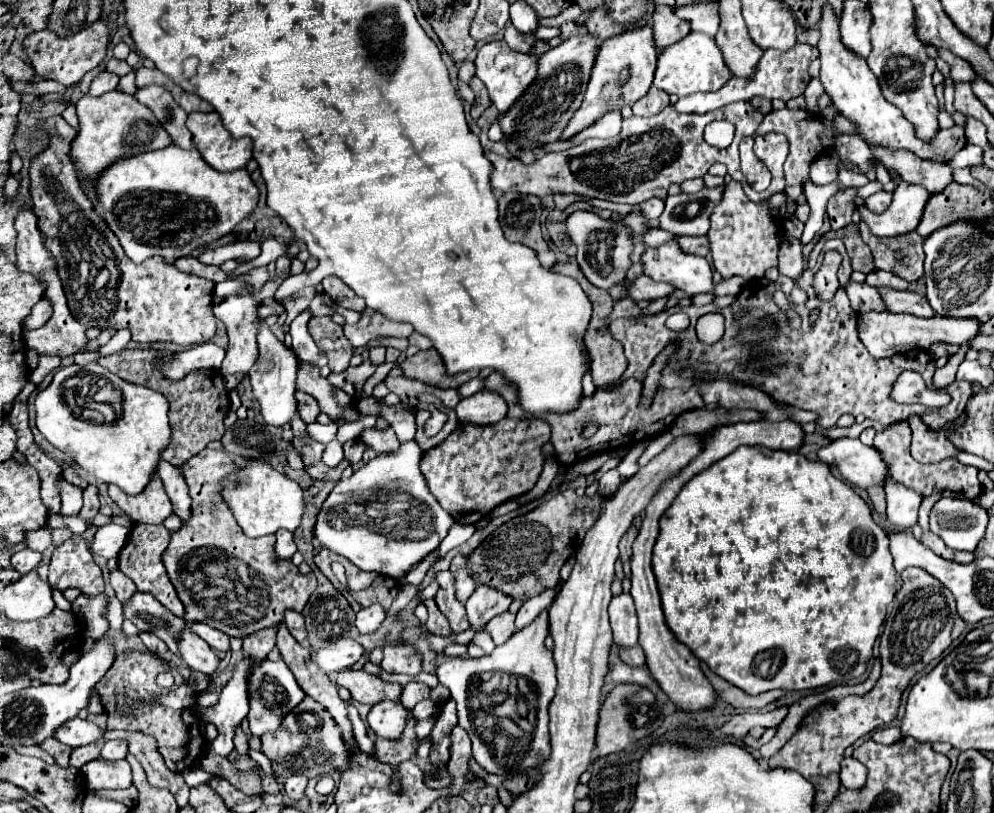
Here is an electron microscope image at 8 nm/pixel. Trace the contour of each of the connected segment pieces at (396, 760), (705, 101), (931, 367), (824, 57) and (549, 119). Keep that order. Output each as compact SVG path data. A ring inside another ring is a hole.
M412 718L404 730L404 736L402 736L402 742L390 742L386 738L378 738L376 740L376 754L378 754L378 760L384 762L384 764L390 764L390 766L398 766L400 762L404 760L412 760L416 756L416 750L418 746L414 746L416 740L420 740L416 736L416 720Z
M798 44L796 50L790 52L778 52L778 50L766 50L762 60L758 62L758 70L754 74L752 80L742 80L742 78L734 78L730 80L726 86L722 86L722 90L716 92L706 92L706 94L692 94L686 98L680 98L674 108L678 112L686 112L686 114L706 114L710 110L722 108L730 102L738 102L738 100L750 100L754 96L764 96L764 98L780 98L780 100L792 100L796 96L802 96L806 90L806 84L810 82L810 74L808 74L808 66L810 62L818 58L818 50L810 44Z
M840 238L828 240L822 248L816 266L813 269L805 269L798 280L802 290L808 294L808 300L804 304L792 304L794 310L802 318L800 330L790 330L788 324L780 326L780 322L786 316L782 312L776 314L778 306L772 300L776 290L782 290L790 298L790 292L796 286L796 282L786 278L786 276L780 276L776 282L770 282L766 278L748 282L742 288L738 300L728 308L718 308L714 304L702 306L702 308L698 308L698 306L682 308L682 312L686 312L690 316L690 322L692 322L692 326L686 332L672 332L664 326L666 318L670 314L678 312L680 308L672 308L672 310L668 308L668 310L654 314L654 316L640 314L634 318L614 320L608 330L610 330L612 338L616 338L624 346L626 358L630 362L628 366L634 368L634 372L636 372L634 374L634 390L618 390L618 398L622 400L622 402L618 402L614 398L614 388L602 386L602 388L596 388L594 396L582 394L578 410L572 410L566 414L548 412L546 420L548 420L551 429L550 443L554 444L558 460L564 464L576 464L588 456L598 454L598 452L614 452L614 450L638 444L646 438L654 438L662 432L668 432L672 428L672 422L682 412L704 408L704 400L702 400L698 388L702 382L712 382L714 378L744 384L744 386L762 388L768 396L772 396L780 404L788 404L788 406L800 408L800 410L814 410L820 414L818 426L822 426L822 428L836 426L836 420L842 414L852 414L852 416L864 414L866 418L878 420L882 424L894 424L894 422L908 420L910 416L918 416L930 430L942 430L948 422L956 420L962 414L968 398L972 396L970 382L964 382L964 380L952 382L948 386L952 402L944 408L926 408L922 404L898 404L898 402L894 402L890 398L890 392L892 392L892 386L898 380L898 376L904 370L914 370L914 372L922 374L926 382L932 382L932 376L936 370L936 360L926 350L910 350L910 354L896 354L894 358L884 358L884 360L872 358L870 352L866 350L866 346L862 346L862 342L858 338L858 332L856 332L856 318L858 316L850 308L850 300L848 300L846 292L842 290L842 286L850 280L850 274L852 274L852 266L850 266L850 258L846 254L844 242ZM828 250L838 250L842 254L842 264L838 270L840 288L836 290L836 294L830 302L822 302L814 294L812 280L814 280L814 274L822 265L824 254ZM744 308L748 308L750 314L746 318L742 318L740 322L734 322L734 314L744 310ZM814 310L818 310L818 318L816 318L816 322L810 322L810 314ZM708 312L720 312L726 318L724 338L712 346L702 344L696 338L696 330L694 330L696 320ZM748 320L752 320L752 322L754 320L760 320L760 322L772 320L778 324L778 330L776 330L776 334L772 334L766 340L742 342L736 336L740 330L748 328L746 326ZM668 344L678 344L678 348L668 358L668 364L662 370L662 378L658 382L656 396L654 396L650 408L644 408L638 402L642 400L642 384L644 384L646 368L652 366L654 358ZM590 420L596 420L602 428L598 428L598 432L592 438L584 438L582 426Z
M828 4L824 6L824 12L822 12L820 34L822 34L820 44L818 44L820 60L822 60L820 82L826 90L826 94L832 98L836 110L856 126L856 134L866 144L882 146L888 150L910 150L918 158L932 160L932 162L950 162L952 156L966 146L966 136L964 136L962 126L952 126L948 130L940 130L940 134L938 134L938 138L934 138L934 142L922 142L922 140L914 138L914 128L902 116L902 112L882 96L878 80L874 78L866 60L858 58L854 52L848 52L846 46L842 46L840 32L838 32L838 20Z
M578 34L542 54L538 64L538 78L534 80L530 90L526 90L526 94L506 112L506 116L500 118L502 130L514 132L506 138L516 142L524 150L536 150L548 142L560 140L570 118L582 104L598 50L600 50L598 36Z

